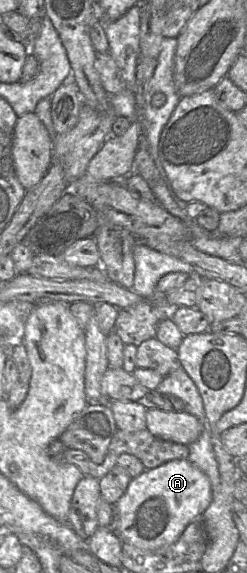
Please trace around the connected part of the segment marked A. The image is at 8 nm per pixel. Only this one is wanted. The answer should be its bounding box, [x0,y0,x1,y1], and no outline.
[114,460,212,550]

